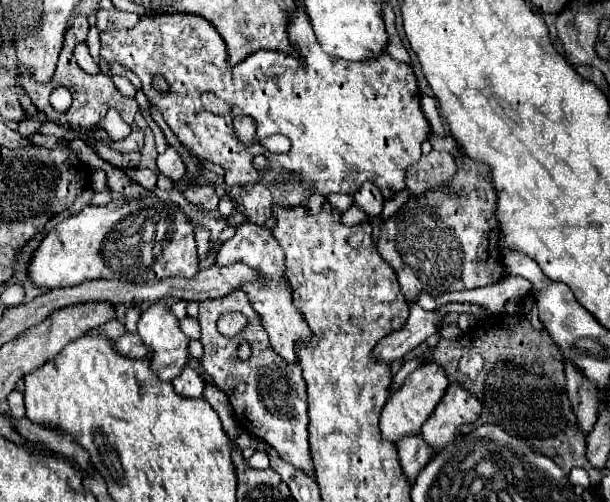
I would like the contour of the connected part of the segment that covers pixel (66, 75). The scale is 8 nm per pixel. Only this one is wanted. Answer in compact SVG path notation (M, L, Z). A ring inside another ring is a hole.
M76 16L76 18L72 20L72 24L70 24L70 28L68 28L68 32L66 32L66 36L64 36L64 48L62 48L62 52L60 52L60 58L58 58L58 66L56 66L52 84L32 84L32 80L24 80L24 76L18 76L16 82L30 94L32 104L34 104L40 112L44 112L44 114L48 116L48 120L54 122L56 126L62 126L62 124L68 124L68 126L70 126L70 124L72 124L72 126L78 126L78 128L88 128L88 132L96 132L96 136L100 136L100 140L104 140L112 150L118 150L118 152L140 152L142 146L144 146L144 136L142 136L140 128L134 124L134 114L138 112L136 100L122 96L120 90L114 86L114 82L112 82L110 76L104 76L102 72L96 74L96 76L92 76L92 74L86 74L84 70L80 70L78 64L76 64L76 60L74 60L74 56L72 56L74 46L80 44L82 40L86 40L88 26L90 26L90 24L88 24L86 16ZM60 86L64 86L64 88L68 88L68 90L72 92L72 106L70 106L66 112L58 112L58 110L54 110L54 108L50 106L50 94L52 94L52 90L56 90L56 88L60 88ZM110 108L116 108L116 110L120 112L120 116L124 118L124 122L128 122L128 126L132 128L130 136L124 138L124 140L120 140L120 142L114 142L114 140L108 136L108 132L100 126L102 118L106 116L106 112L108 112Z

